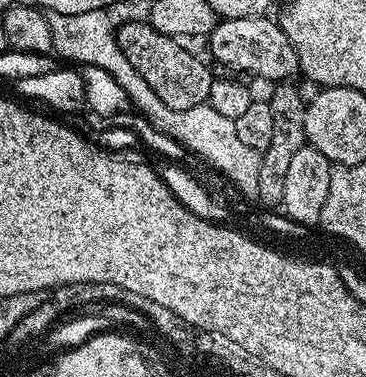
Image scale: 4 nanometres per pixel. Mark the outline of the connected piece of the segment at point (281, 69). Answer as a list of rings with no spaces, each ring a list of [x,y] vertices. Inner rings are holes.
[[[270,17],[257,18],[224,18],[216,21],[211,29],[211,54],[223,66],[228,66],[228,71],[248,70],[259,78],[275,78],[274,80],[287,80],[291,73],[299,70],[299,57],[295,45],[287,39],[287,33],[279,26],[278,21]]]

